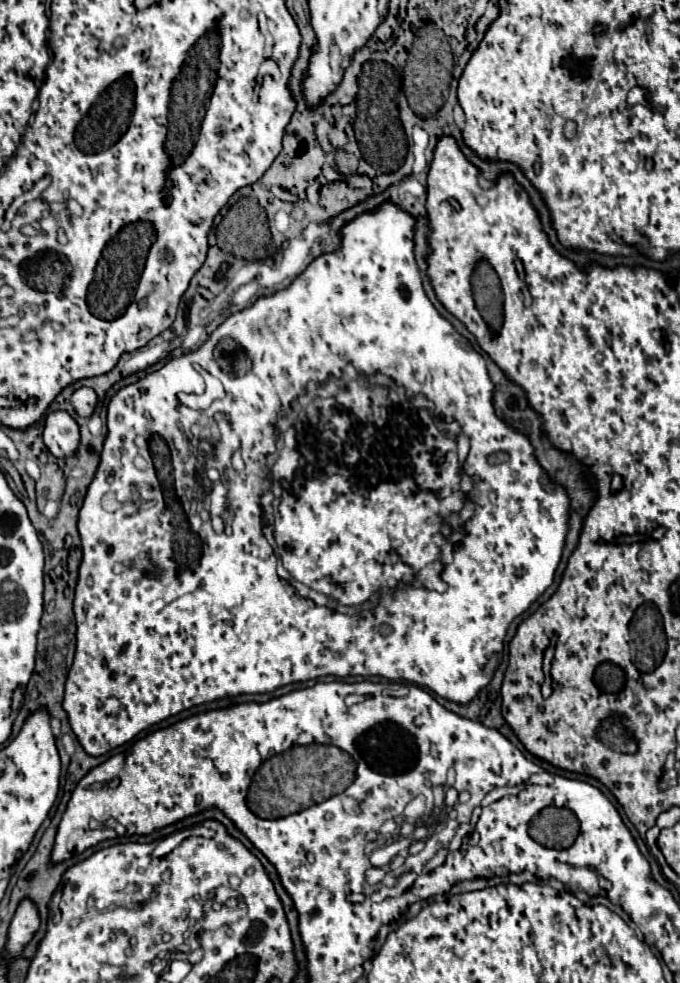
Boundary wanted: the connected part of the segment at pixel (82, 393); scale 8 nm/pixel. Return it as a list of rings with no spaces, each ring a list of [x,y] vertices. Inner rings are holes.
[[[80,388],[72,394],[72,406],[78,416],[92,416],[96,404],[98,404],[98,396],[92,388]]]

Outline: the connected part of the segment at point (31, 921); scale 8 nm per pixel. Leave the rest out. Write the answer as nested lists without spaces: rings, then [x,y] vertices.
[[[30,900],[20,902],[16,916],[10,924],[10,932],[8,932],[8,944],[6,944],[6,952],[4,956],[10,960],[14,956],[18,956],[22,952],[22,948],[28,944],[28,940],[34,936],[34,932],[40,926],[40,916],[36,906]]]

